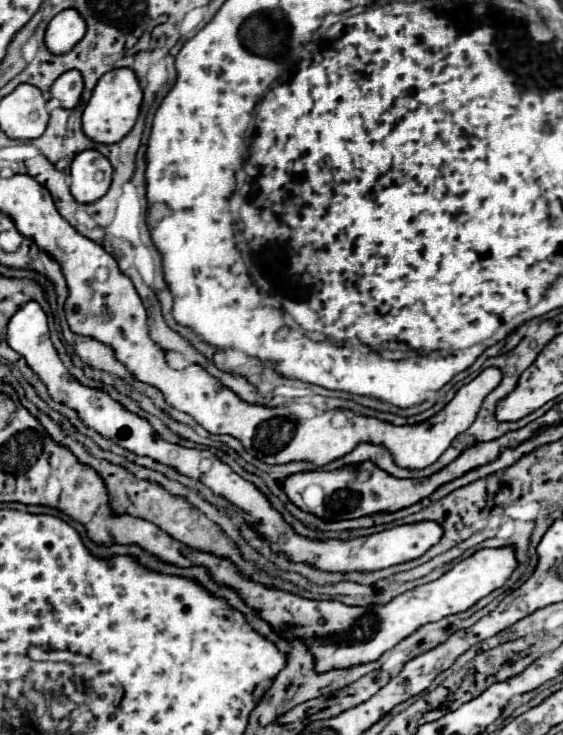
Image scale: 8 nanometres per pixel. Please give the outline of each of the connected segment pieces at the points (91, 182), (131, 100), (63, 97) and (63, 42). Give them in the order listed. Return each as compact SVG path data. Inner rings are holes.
M96 149L82 151L70 165L70 191L80 203L100 199L112 181L112 163Z
M130 67L112 69L104 77L100 77L98 85L94 87L94 93L82 113L82 129L90 139L98 143L106 145L116 143L134 127L140 113L140 105L142 105L142 89L138 85L136 73Z
M70 69L66 73L62 73L52 89L50 89L50 95L60 99L62 101L62 107L64 109L72 109L78 105L80 101L80 95L82 95L82 89L84 89L84 79L82 79L82 73L76 71L76 69Z
M64 9L58 13L46 29L46 47L52 53L66 53L86 33L86 23L76 9Z

